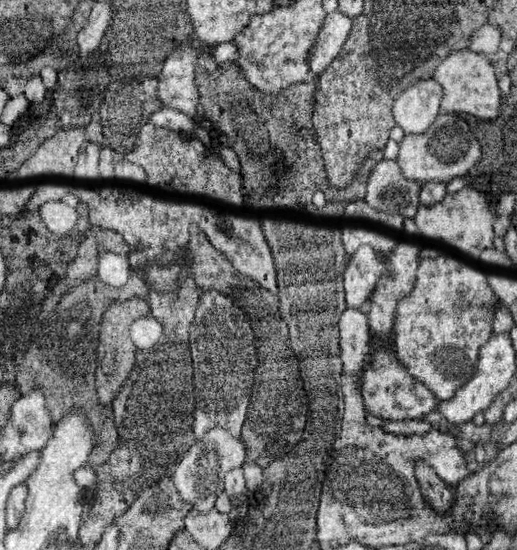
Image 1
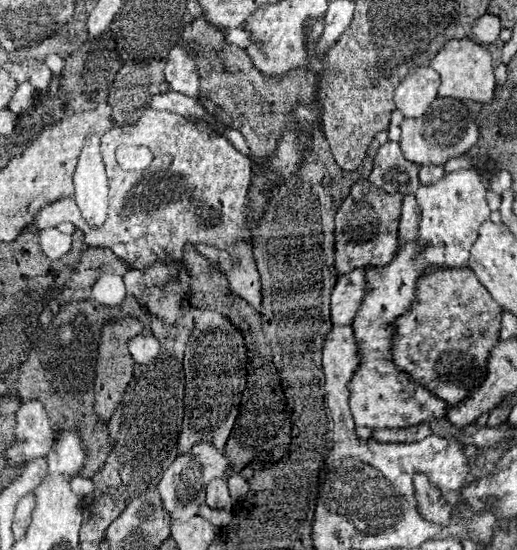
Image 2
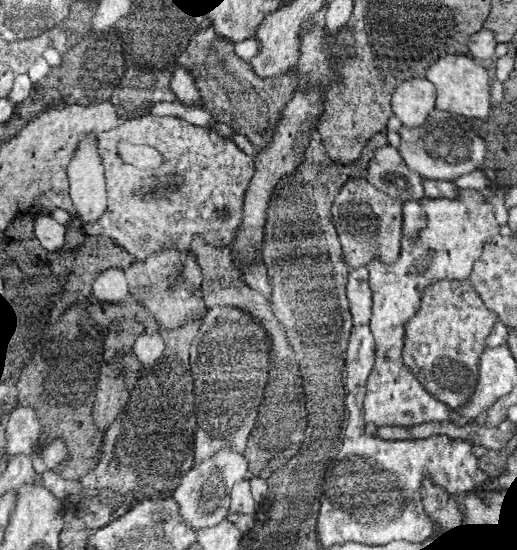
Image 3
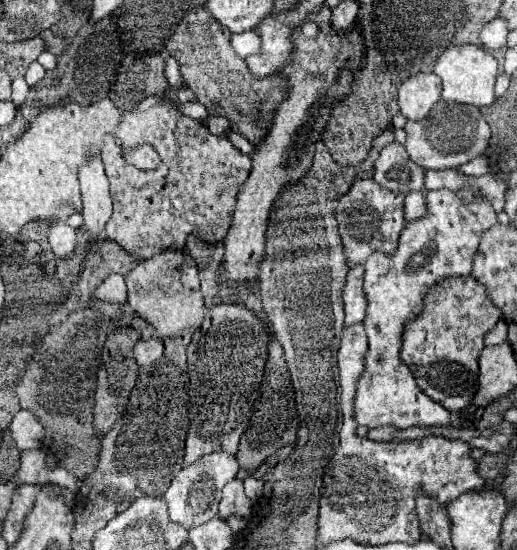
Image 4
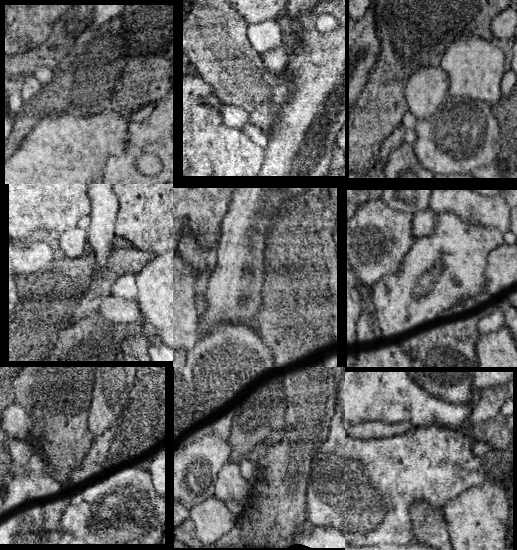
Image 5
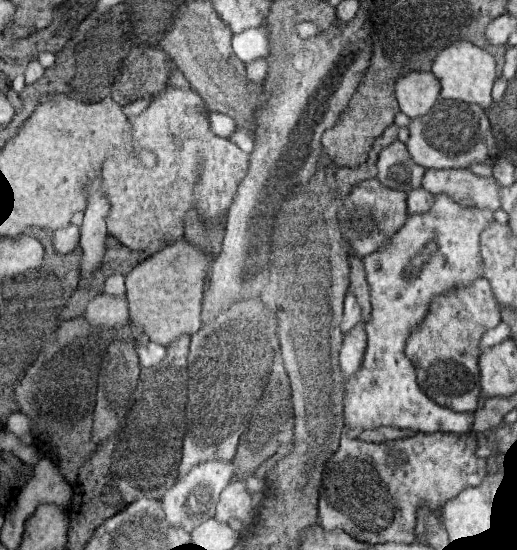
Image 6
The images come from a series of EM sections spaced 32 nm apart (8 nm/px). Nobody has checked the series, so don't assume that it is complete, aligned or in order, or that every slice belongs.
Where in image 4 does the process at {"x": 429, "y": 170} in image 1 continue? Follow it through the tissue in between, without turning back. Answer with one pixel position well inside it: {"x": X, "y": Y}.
{"x": 453, "y": 134}

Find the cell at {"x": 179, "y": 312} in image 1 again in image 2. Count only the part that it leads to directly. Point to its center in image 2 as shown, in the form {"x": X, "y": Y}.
{"x": 145, "y": 434}

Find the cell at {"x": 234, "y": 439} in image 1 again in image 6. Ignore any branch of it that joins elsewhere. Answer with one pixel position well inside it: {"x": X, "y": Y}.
{"x": 194, "y": 498}

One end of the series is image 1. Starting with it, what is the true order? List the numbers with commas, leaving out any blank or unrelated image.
1, 2, 3, 4, 5, 6

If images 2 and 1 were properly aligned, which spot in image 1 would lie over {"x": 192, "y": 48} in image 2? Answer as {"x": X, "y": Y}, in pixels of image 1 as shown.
{"x": 185, "y": 62}

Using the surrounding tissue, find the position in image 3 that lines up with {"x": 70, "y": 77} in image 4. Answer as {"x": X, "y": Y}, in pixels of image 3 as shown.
{"x": 74, "y": 75}

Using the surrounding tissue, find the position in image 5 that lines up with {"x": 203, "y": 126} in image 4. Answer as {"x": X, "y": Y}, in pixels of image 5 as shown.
{"x": 216, "y": 117}

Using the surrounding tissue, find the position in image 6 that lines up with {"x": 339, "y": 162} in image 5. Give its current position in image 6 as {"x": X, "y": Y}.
{"x": 325, "y": 160}

